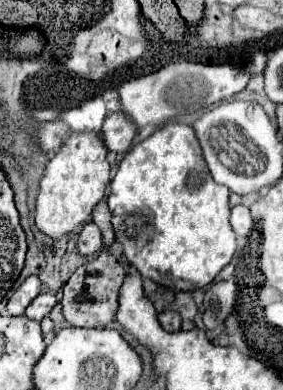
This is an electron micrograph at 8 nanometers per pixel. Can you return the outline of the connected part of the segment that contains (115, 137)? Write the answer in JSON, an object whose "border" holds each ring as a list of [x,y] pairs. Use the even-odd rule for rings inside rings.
{"border":[[[122,111],[110,113],[104,119],[102,137],[106,141],[106,147],[114,153],[126,153],[132,145],[132,139],[136,135],[136,125],[130,121],[130,117]]]}

